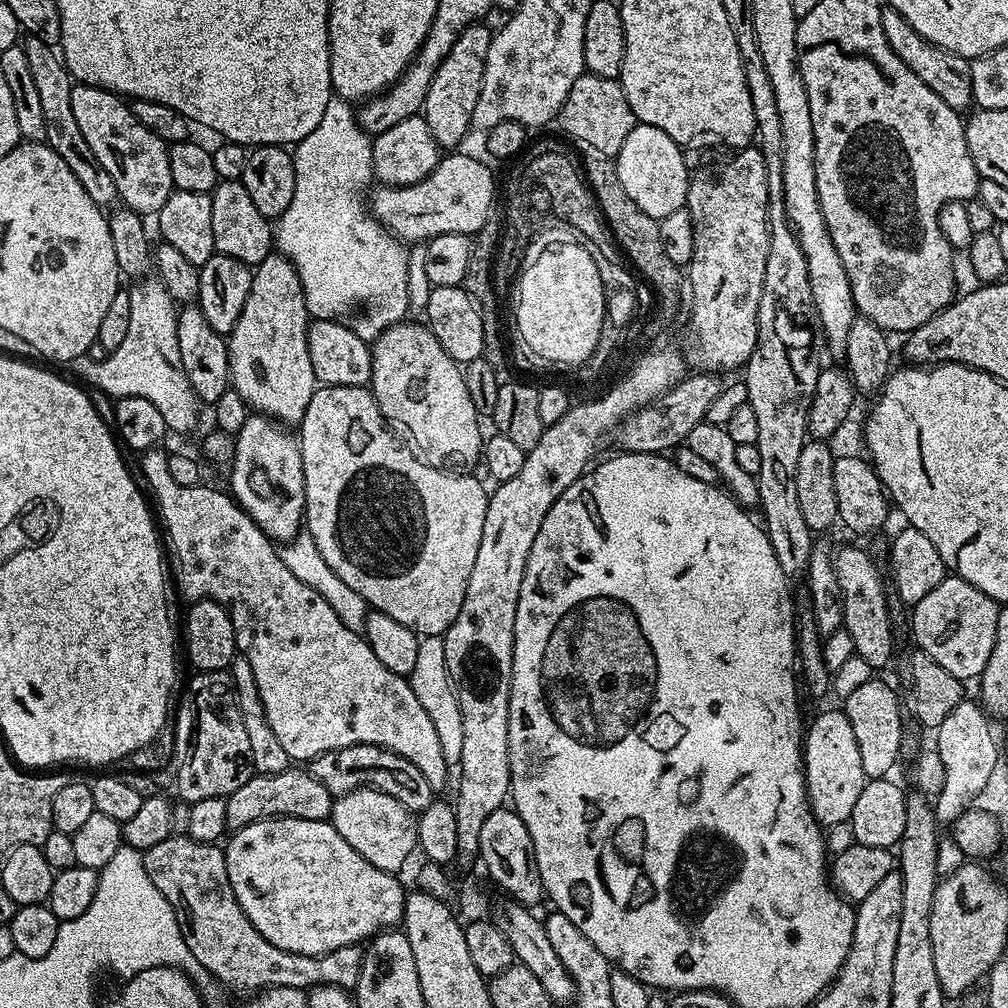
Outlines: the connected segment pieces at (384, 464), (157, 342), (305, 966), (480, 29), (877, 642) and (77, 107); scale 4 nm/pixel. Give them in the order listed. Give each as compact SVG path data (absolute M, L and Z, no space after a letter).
M330 386L317 387L310 398L310 406L306 406L306 414L298 425L298 439L302 454L302 470L306 478L306 506L304 507L304 524L318 546L319 554L326 558L330 570L355 590L375 611L384 612L390 618L409 627L420 638L425 636L443 636L448 627L458 618L458 610L462 610L462 598L466 594L466 586L470 582L470 570L474 570L474 558L478 558L478 546L482 542L482 522L486 522L489 489L483 488L472 474L449 474L440 468L431 468L403 439L399 440L385 420L376 400L367 387Z
M155 278L133 283L129 296L130 326L122 346L111 352L105 361L77 363L76 372L85 380L85 385L93 384L95 391L110 397L146 398L146 402L151 402L162 413L162 422L166 422L169 433L188 432L196 424L198 401L186 378L186 370L182 370L182 354L178 354L178 305L170 298L166 286Z
M173 834L166 837L162 842L158 842L158 846L150 846L149 848L143 849L143 854L146 874L150 874L150 882L154 882L154 886L158 886L158 890L162 890L166 902L170 902L170 906L178 918L178 926L182 930L182 938L186 938L186 946L190 946L190 954L194 954L194 958L198 958L198 962L202 962L204 969L207 970L215 980L220 981L225 989L233 990L232 988L237 988L240 992L248 992L247 994L255 994L266 988L281 988L282 986L307 990L313 988L315 984L342 986L349 990L355 989L356 983L358 982L358 974L362 974L364 948L361 947L360 944L351 944L350 946L342 946L338 950L330 950L321 956L307 956L306 954L290 954L286 950L278 950L278 946L270 946L270 942L266 942L266 938L262 938L262 934L258 934L258 930L254 930L254 922L250 922L250 918L246 918L242 906L238 906L238 898L234 898L234 890L230 886L230 878L228 877L226 862L224 861L223 847L217 846L215 843L194 841L187 834Z
M484 22L469 24L462 30L462 34L458 34L454 46L450 46L450 54L442 58L430 82L430 90L426 90L422 115L426 126L430 126L434 142L442 150L456 150L463 136L473 127L474 108L481 91L486 56L494 33L486 25Z
M839 548L834 552L838 586L842 590L844 629L854 641L855 656L874 670L884 668L892 660L896 640L892 637L892 616L888 613L888 598L884 594L886 580L880 577L876 564L860 548Z
M77 83L70 94L70 107L74 109L74 118L82 130L90 150L94 150L94 158L106 166L106 174L114 178L116 195L122 201L123 207L133 208L141 214L158 214L162 206L166 206L166 198L170 198L174 187L170 174L169 145L165 144L158 134L146 130L138 118L134 118L131 107L114 92L107 92L104 88L95 88L93 84Z

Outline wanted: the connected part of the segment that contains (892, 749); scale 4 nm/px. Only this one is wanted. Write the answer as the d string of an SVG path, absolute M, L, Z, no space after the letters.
M867 680L854 694L843 697L842 711L850 718L850 727L858 742L858 755L862 758L862 770L868 780L882 780L900 760L900 747L904 744L904 718L902 700L884 680Z

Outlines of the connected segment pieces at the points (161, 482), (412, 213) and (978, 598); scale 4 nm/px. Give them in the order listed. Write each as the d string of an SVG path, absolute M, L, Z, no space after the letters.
M159 447L150 448L139 457L139 475L142 480L144 475L143 483L146 488L148 483L150 496L152 491L151 499L163 535L167 543L168 540L172 543L172 552L176 555L176 584L184 591L188 602L213 600L230 614L239 655L244 656L254 669L254 682L258 682L266 722L270 722L270 730L274 730L279 744L286 749L289 761L311 762L318 754L342 750L342 746L369 744L413 762L432 790L440 792L450 769L442 755L435 727L418 698L414 698L414 690L407 679L388 670L361 633L342 626L338 614L330 610L322 594L310 590L286 570L277 545L240 509L227 491L211 492L200 484L180 486L174 482L167 466L169 453L160 451Z
M448 154L441 158L436 169L425 180L411 184L405 188L389 188L376 186L371 189L370 211L374 219L388 229L397 240L409 245L419 245L421 242L432 240L438 234L462 234L472 236L486 226L486 222L493 215L492 199L496 196L496 180L492 177L492 168L477 159L459 154Z
M955 574L945 575L944 580L938 582L938 586L934 586L934 590L930 590L930 594L926 594L926 598L922 598L922 602L918 602L911 609L915 647L921 652L930 654L930 658L934 658L934 662L938 662L942 670L950 670L954 678L962 682L975 681L982 674L986 662L990 662L990 650L994 650L994 638L998 634L1000 610L1001 605L991 600L986 594L982 594L978 586L970 586L970 582L966 582Z

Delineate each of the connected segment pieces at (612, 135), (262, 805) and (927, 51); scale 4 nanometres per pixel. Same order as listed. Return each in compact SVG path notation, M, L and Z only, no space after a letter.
M585 71L571 86L560 108L559 122L561 130L569 136L567 139L581 157L597 153L613 158L620 153L622 142L626 142L630 130L638 123L634 110L630 110L630 102L626 102L624 87L619 79L602 78L589 71Z
M289 766L284 772L278 774L254 774L246 786L238 786L234 794L230 794L225 799L226 806L226 824L229 829L235 830L245 828L259 820L271 820L273 816L297 816L307 820L328 820L332 814L332 802L334 797L318 778L314 778L311 771L304 772L300 766Z
M887 6L882 7L882 31L886 34L886 42L890 42L890 50L894 50L894 54L898 54L898 58L902 58L902 62L906 62L906 66L910 66L910 70L914 70L914 74L918 74L918 78L922 78L922 82L926 82L926 86L930 86L930 90L934 90L934 94L946 102L946 106L957 110L973 107L972 66L966 57L939 48L922 38L922 34L918 34L918 30L914 30L914 26L910 26L906 18L898 14L898 10Z

